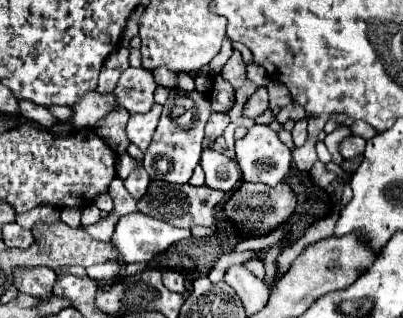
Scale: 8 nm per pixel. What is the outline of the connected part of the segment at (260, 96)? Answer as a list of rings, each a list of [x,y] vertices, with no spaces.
[[[266,87],[257,88],[245,105],[245,116],[255,119],[269,108],[269,97]]]

